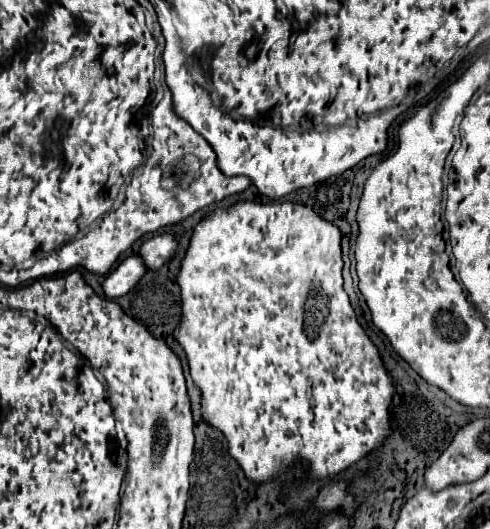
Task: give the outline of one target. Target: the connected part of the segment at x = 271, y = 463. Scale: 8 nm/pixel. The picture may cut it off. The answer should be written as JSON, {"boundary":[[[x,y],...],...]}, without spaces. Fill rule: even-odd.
{"boundary":[[[238,202],[228,210],[214,210],[194,228],[190,248],[178,272],[178,286],[182,288],[182,320],[180,326],[174,330],[174,338],[186,350],[194,384],[202,392],[204,420],[230,438],[228,442],[230,456],[234,456],[234,460],[240,464],[244,474],[254,482],[270,480],[272,476],[276,476],[278,472],[286,470],[296,462],[308,462],[308,470],[312,478],[336,476],[348,466],[352,466],[354,462],[358,462],[360,458],[364,458],[376,446],[380,446],[380,442],[386,438],[386,432],[390,432],[388,406],[394,388],[390,384],[390,376],[382,366],[376,346],[370,342],[370,338],[364,334],[362,326],[358,324],[348,294],[344,292],[344,281],[340,272],[344,264],[340,252],[340,238],[342,238],[340,230],[334,224],[322,220],[308,206],[292,204],[292,202],[284,202],[284,204]]]}

